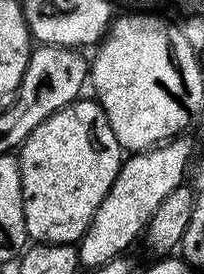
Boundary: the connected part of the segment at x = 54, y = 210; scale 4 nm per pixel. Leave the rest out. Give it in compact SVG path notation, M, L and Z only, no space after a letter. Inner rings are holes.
M79 99L68 107L48 115L17 150L20 183L24 195L24 223L31 242L43 245L73 245L82 240L96 215L96 207L104 203L104 195L112 187L124 160L122 144L116 139L104 111L97 100Z

